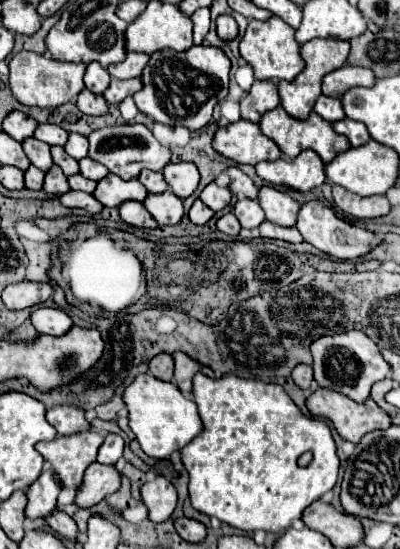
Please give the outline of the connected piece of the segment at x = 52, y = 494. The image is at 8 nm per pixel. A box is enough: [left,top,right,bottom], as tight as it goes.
[26,463,62,519]

